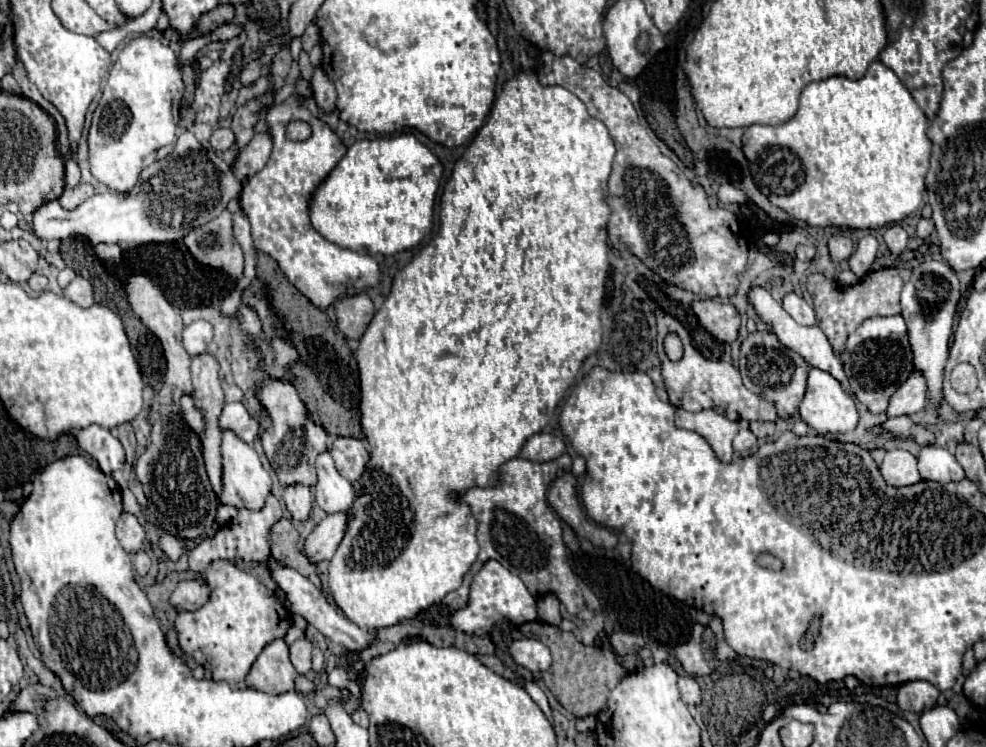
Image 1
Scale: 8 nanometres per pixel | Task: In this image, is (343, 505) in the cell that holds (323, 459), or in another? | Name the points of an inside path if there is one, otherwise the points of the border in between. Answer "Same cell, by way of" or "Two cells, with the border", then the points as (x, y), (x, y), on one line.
Same cell, by way of (332, 476), (332, 490)

